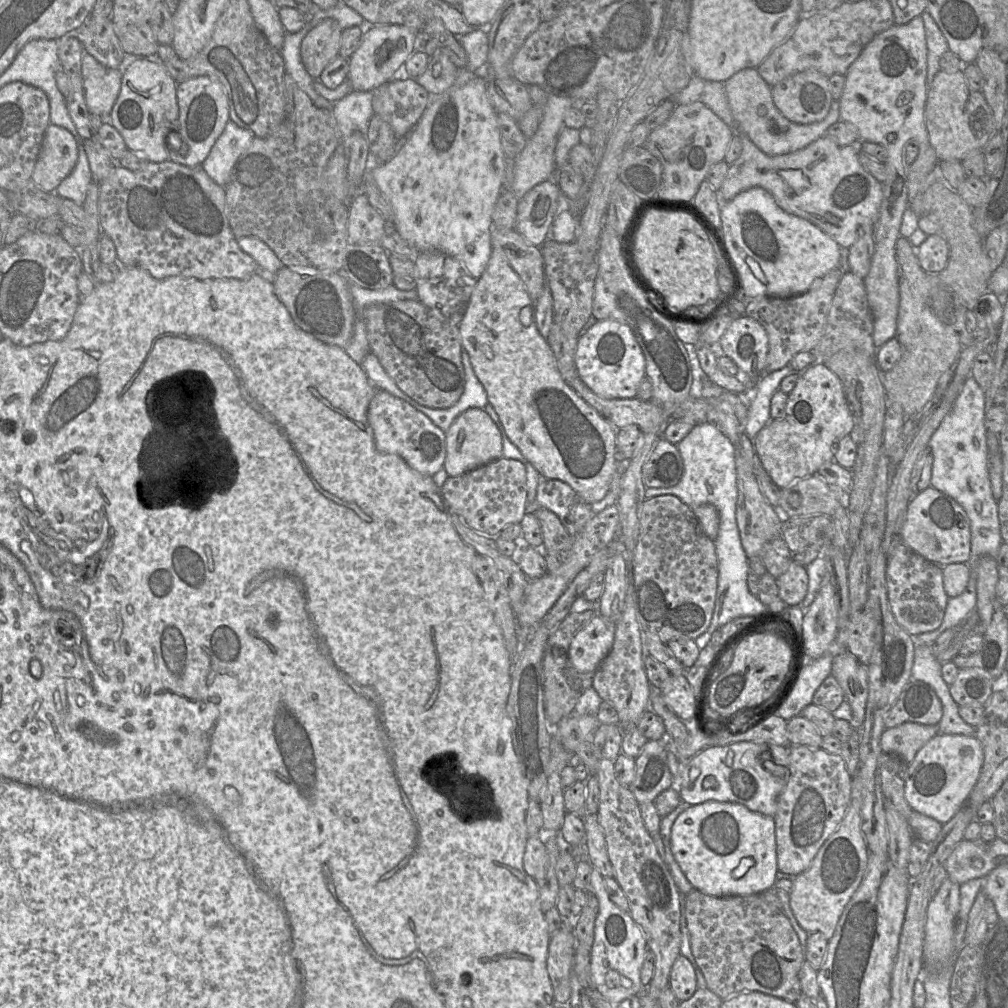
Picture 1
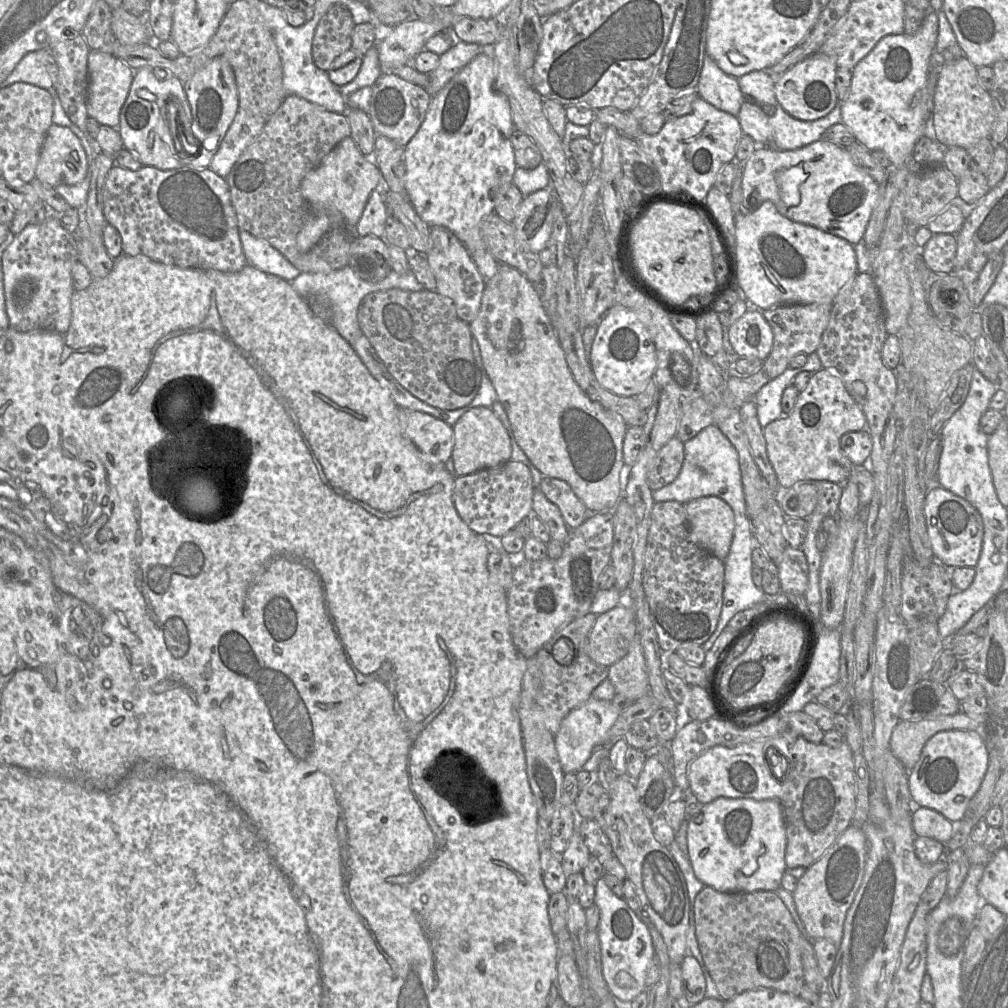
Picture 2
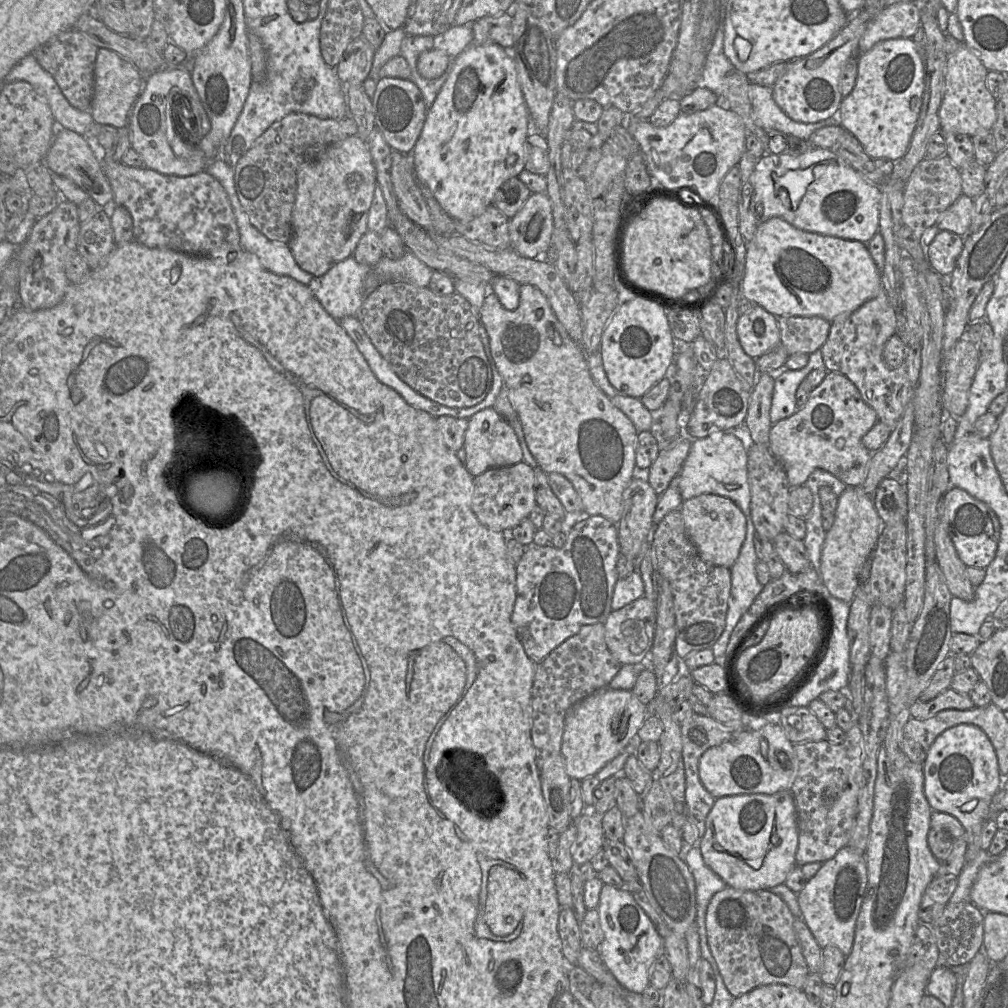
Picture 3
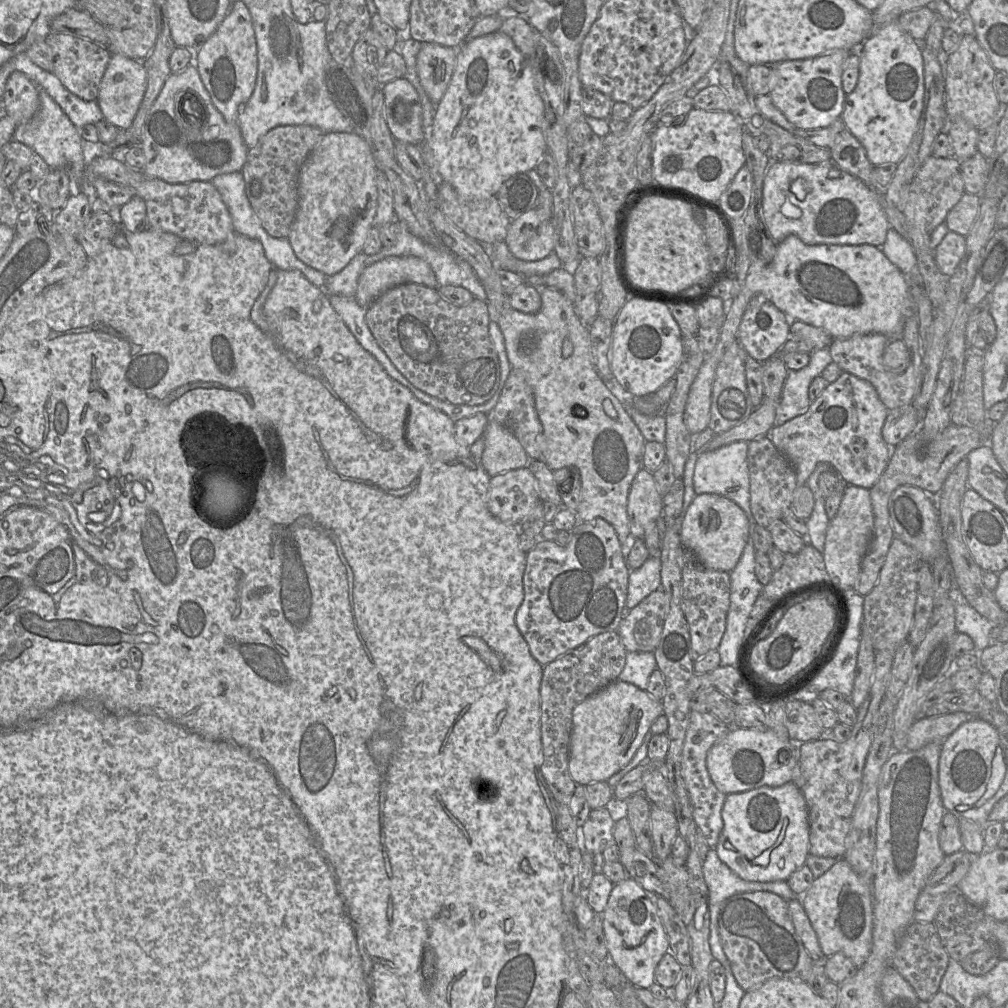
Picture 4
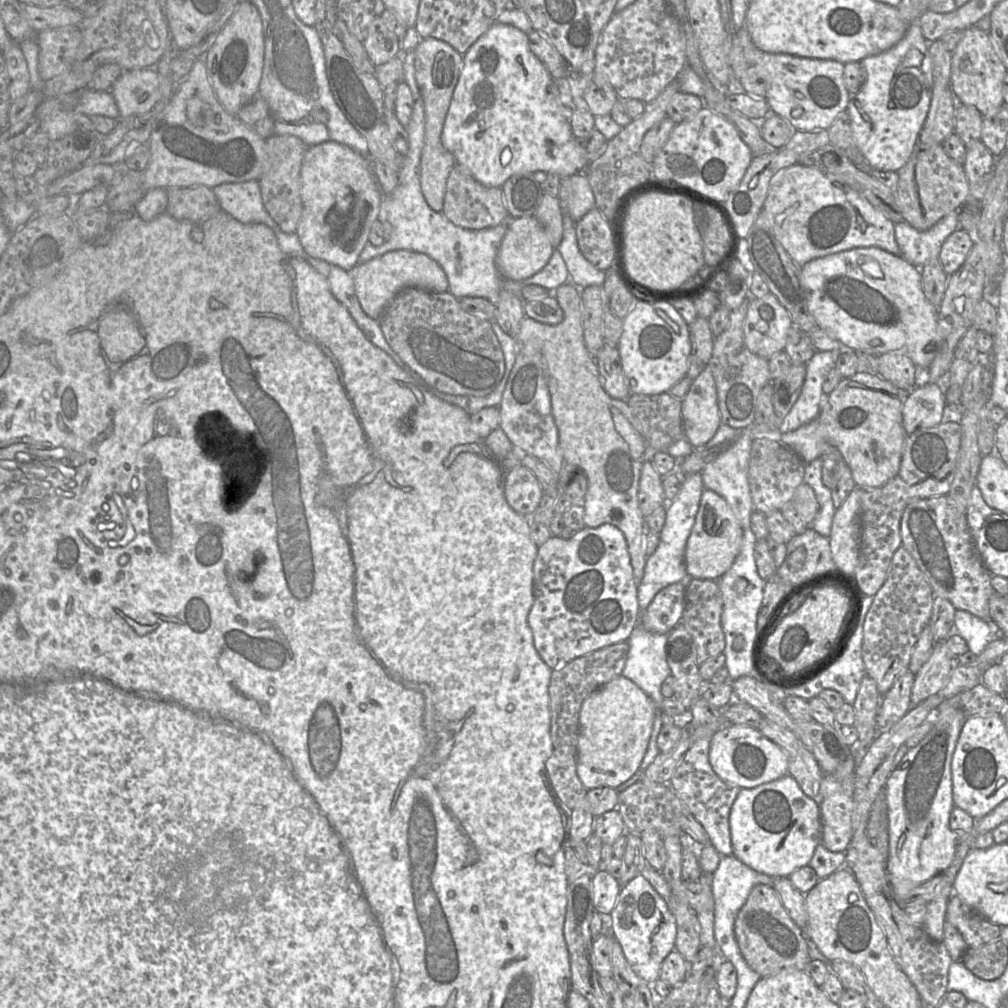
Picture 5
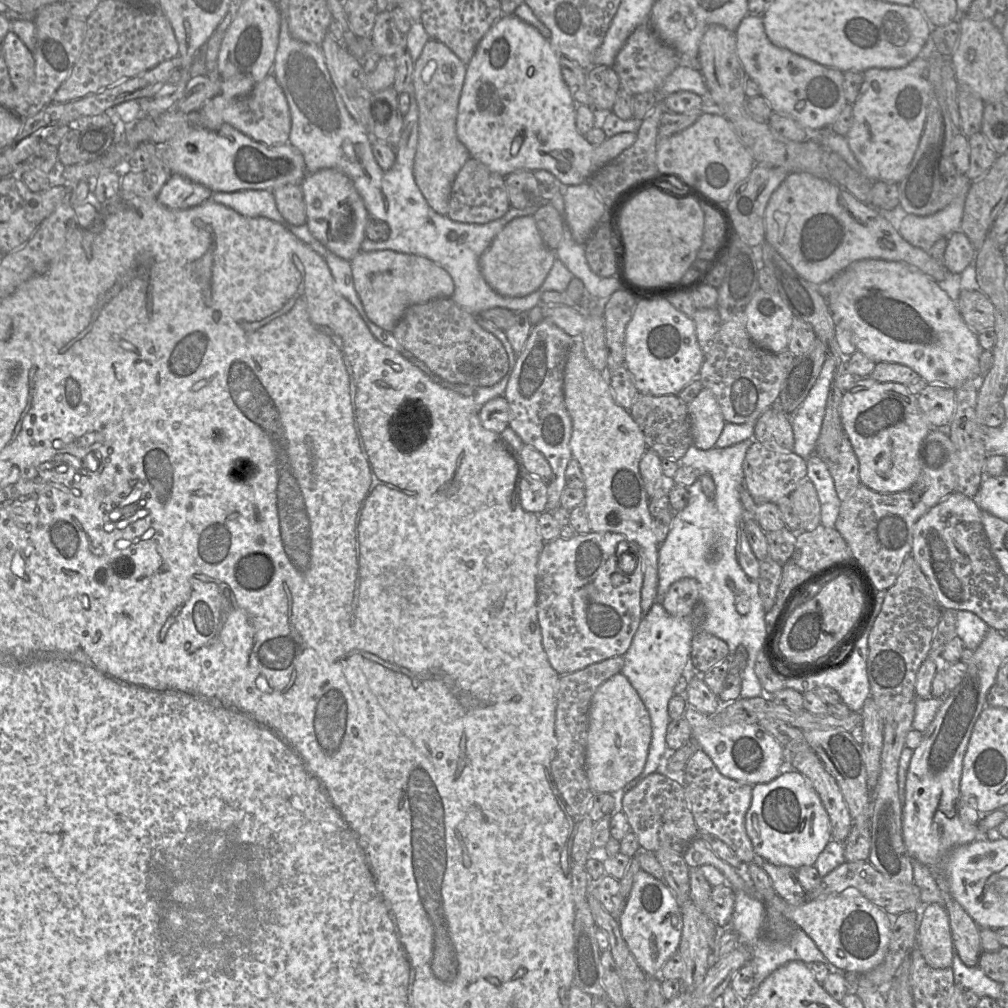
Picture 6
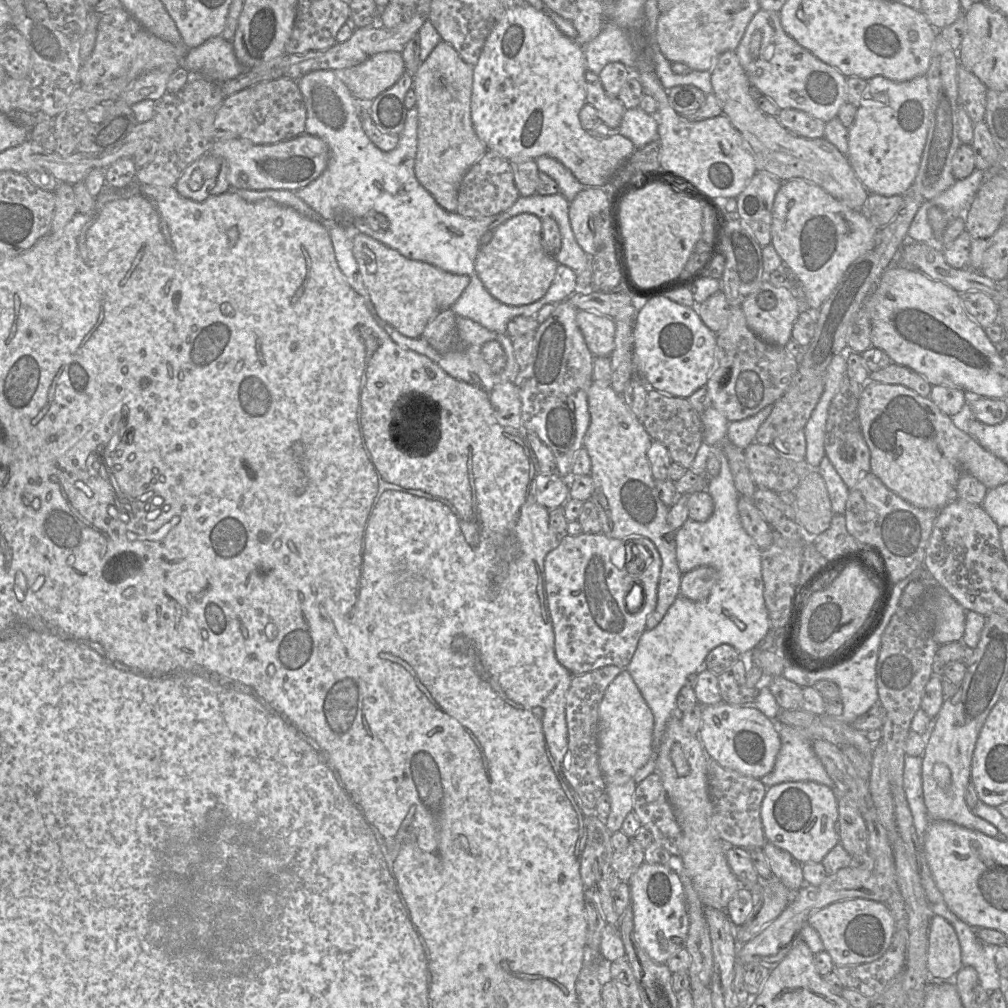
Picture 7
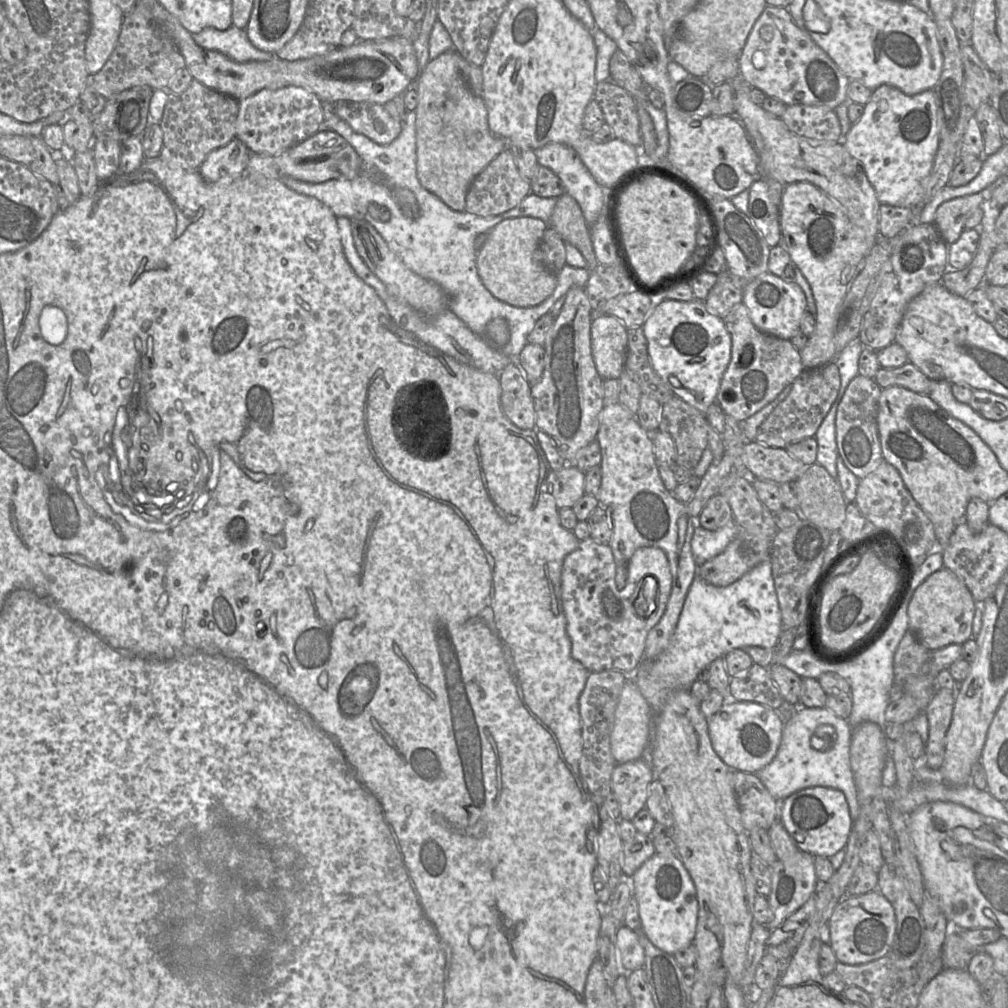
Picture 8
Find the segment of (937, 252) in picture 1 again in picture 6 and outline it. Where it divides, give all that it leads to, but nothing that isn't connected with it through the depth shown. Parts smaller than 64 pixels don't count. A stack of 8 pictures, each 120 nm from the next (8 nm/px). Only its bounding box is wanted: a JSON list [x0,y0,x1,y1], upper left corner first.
[943,230,976,275]

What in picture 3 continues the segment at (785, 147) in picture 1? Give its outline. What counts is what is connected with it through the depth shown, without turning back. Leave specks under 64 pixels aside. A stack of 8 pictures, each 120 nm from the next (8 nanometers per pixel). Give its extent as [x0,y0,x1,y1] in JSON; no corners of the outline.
[750,82,839,140]

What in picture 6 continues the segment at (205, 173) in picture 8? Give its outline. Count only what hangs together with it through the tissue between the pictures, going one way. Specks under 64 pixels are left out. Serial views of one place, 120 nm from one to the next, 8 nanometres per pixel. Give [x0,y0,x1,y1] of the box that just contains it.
[156,174,212,209]

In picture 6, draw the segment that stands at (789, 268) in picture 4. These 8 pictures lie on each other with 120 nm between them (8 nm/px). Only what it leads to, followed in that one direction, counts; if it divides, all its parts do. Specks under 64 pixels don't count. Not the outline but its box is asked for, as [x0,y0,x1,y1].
[688,259,984,450]

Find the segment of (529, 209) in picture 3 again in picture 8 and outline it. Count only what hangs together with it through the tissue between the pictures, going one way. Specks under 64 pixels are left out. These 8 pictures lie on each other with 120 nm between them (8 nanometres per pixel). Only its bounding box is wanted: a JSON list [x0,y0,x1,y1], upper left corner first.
[477,217,556,307]

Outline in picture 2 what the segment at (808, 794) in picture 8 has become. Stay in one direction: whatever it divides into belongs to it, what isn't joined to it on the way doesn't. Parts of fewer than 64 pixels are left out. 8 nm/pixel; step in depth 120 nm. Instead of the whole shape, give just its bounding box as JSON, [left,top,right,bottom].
[687,797,786,893]

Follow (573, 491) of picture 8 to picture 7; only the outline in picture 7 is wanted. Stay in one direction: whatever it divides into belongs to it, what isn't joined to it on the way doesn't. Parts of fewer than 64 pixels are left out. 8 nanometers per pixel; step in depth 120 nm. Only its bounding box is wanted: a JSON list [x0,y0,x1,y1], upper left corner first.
[534,474,570,509]

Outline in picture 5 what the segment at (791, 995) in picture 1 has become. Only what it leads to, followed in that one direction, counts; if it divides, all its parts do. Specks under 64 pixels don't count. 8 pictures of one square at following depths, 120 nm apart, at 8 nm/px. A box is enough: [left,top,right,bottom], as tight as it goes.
[734,884,811,978]

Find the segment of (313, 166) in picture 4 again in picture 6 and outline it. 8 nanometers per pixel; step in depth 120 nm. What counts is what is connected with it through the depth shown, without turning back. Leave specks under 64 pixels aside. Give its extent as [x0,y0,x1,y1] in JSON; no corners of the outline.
[300,169,369,261]

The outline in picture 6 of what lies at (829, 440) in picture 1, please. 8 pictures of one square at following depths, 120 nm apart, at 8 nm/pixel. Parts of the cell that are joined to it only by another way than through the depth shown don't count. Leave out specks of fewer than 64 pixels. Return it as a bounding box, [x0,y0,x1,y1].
[841,376,933,494]

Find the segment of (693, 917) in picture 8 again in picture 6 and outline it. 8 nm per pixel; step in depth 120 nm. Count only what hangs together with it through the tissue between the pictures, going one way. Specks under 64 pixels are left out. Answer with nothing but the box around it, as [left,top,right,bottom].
[618,869,682,977]

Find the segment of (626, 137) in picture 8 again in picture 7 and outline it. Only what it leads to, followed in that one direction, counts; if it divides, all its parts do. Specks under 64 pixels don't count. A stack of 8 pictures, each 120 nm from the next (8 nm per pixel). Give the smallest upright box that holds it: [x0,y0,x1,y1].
[585,71,627,130]

